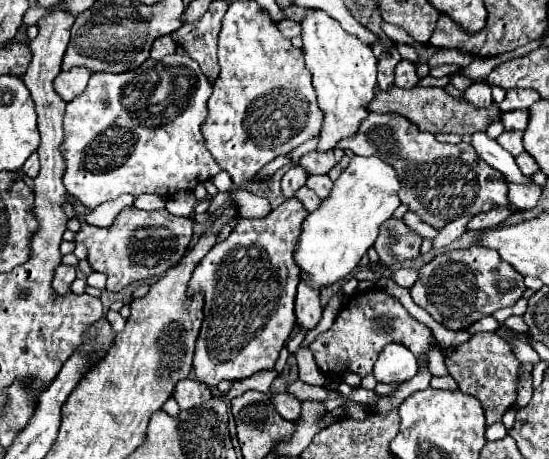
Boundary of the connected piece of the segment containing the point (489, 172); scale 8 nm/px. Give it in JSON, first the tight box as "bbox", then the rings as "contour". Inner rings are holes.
{"bbox":[335,113,509,229],"contour":[[[369,113],[367,119],[361,121],[357,133],[341,139],[335,147],[351,149],[357,155],[381,155],[383,161],[397,169],[401,179],[401,203],[405,203],[409,211],[417,213],[435,229],[441,229],[449,221],[467,213],[475,215],[497,205],[509,205],[503,175],[499,175],[499,171],[493,167],[487,167],[487,163],[479,159],[477,151],[469,143],[439,143],[433,133],[419,131],[401,115]]]}

